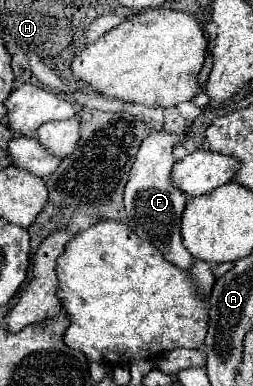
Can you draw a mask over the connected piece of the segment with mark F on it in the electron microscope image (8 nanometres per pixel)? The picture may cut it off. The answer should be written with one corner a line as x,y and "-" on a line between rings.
152,131
140,145
136,153
136,161
130,169
130,179
124,189
124,205
126,205
126,215
128,215
128,225
136,231
138,237
152,241
168,261
178,265
180,269
188,271
192,277
198,279
200,293
206,297
212,291
214,285
214,275
210,273
210,267
206,261
200,261
188,253
182,245
182,235
180,235
180,217
186,207
188,195
182,189
176,189
172,185
172,165
176,165
174,151
176,147
182,145
178,135
170,131

